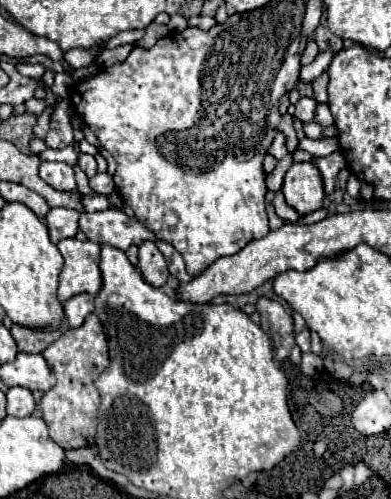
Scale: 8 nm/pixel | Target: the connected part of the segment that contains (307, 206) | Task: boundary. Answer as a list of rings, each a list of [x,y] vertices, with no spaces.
[[[295,162],[283,182],[283,194],[291,208],[295,208],[301,216],[315,212],[323,206],[323,180],[319,170],[311,162]]]

